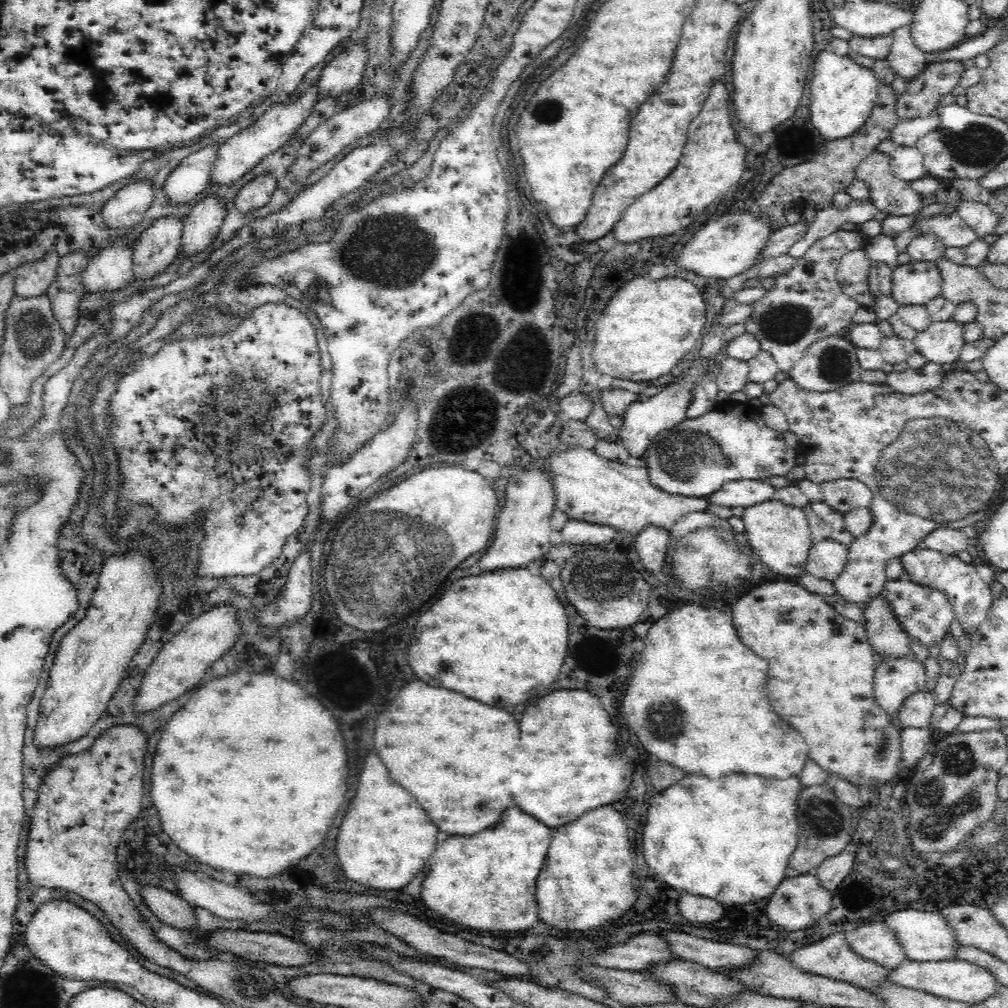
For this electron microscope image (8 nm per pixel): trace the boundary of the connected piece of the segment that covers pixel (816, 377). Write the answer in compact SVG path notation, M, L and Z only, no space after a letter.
M840 336L824 337L812 342L802 354L802 358L794 363L789 372L790 378L803 389L815 393L836 390L852 382L860 381L863 368L857 360L857 348Z

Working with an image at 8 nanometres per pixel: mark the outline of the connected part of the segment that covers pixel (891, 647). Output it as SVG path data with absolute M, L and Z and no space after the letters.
M882 594L872 598L864 609L865 633L873 651L880 657L901 658L911 654L910 638L894 617L890 601Z

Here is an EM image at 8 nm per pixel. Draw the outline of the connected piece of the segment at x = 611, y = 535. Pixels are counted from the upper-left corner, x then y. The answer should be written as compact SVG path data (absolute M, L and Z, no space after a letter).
M572 519L560 530L560 540L571 544L604 544L614 540L620 532L622 530L616 530L613 526Z

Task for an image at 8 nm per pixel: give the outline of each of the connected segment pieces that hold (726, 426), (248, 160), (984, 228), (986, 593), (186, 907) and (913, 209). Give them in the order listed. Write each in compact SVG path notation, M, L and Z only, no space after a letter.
M725 402L698 418L687 418L684 422L658 433L646 447L646 468L650 482L671 495L702 498L709 497L725 482L741 480L769 480L772 476L790 475L796 466L799 451L791 447L783 433L770 429L761 417L760 409L747 403Z
M314 83L306 92L301 94L296 102L282 104L282 106L270 107L263 116L257 118L250 126L240 130L231 138L216 146L216 160L211 166L209 184L230 186L234 181L240 180L250 170L256 168L256 165L269 154L282 148L294 132L296 132L302 123L310 116L312 107L320 100L316 95L316 83Z
M960 200L956 213L984 241L985 236L996 236L995 228L1000 224L1001 215L996 214L988 204Z
M919 546L904 554L901 564L904 568L904 576L910 577L911 582L916 582L919 586L930 587L946 596L950 605L953 606L955 618L960 621L966 634L972 634L986 619L994 599L990 586L978 576L976 567L971 563L964 563L954 555Z
M147 885L140 889L140 896L146 907L164 924L176 928L194 928L196 915L192 904L178 896L173 889L164 885Z
M876 150L858 163L856 179L870 187L868 199L889 216L920 214L926 206L922 196L910 184L894 177L889 156Z

